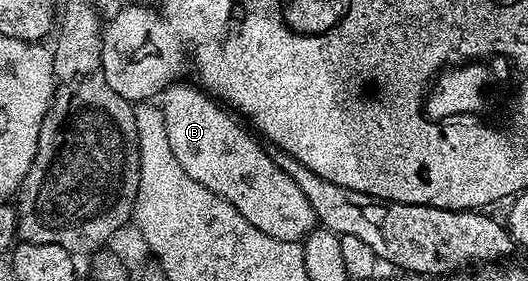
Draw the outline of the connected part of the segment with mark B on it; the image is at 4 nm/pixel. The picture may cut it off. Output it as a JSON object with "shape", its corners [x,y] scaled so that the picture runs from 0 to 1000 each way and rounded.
{"shape":[[[347,299],[318,302],[309,320],[305,384],[320,523],[328,523],[350,623],[430,712],[487,822],[502,822],[517,851],[572,861],[600,790],[570,665],[517,580],[511,541],[466,456],[460,463],[428,384],[413,388],[413,370],[379,313]]]}

